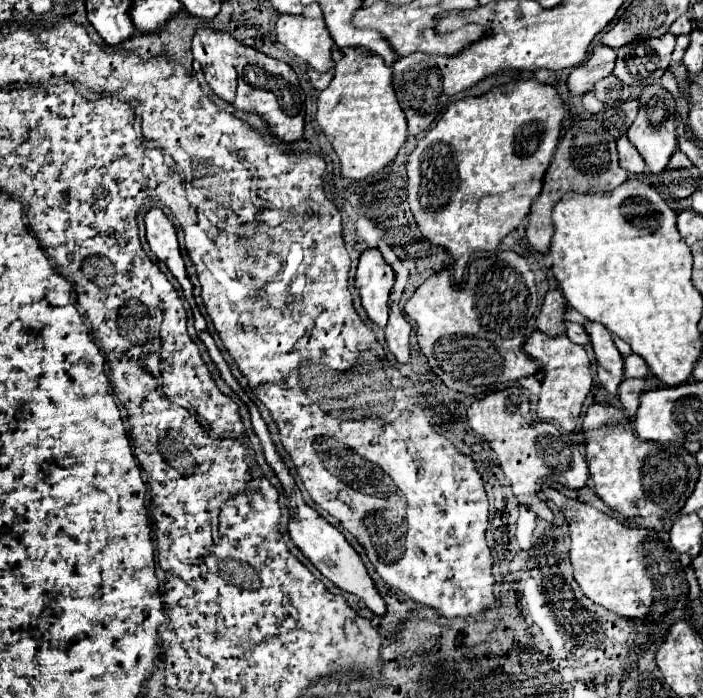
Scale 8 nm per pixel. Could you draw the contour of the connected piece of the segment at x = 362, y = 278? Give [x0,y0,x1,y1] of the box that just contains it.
[355,248,393,328]

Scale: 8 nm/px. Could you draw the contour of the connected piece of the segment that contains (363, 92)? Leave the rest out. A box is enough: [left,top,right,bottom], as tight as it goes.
[317,47,407,180]

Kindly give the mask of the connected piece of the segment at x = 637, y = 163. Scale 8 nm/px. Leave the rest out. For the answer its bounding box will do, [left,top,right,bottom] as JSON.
[617,136,645,174]

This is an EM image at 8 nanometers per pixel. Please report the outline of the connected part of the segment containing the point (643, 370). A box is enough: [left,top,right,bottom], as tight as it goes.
[625,354,649,378]

